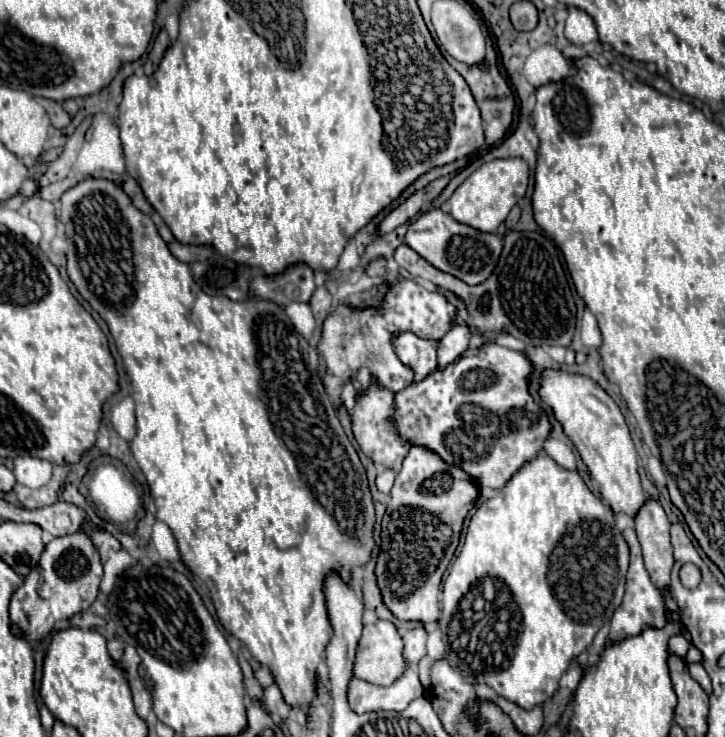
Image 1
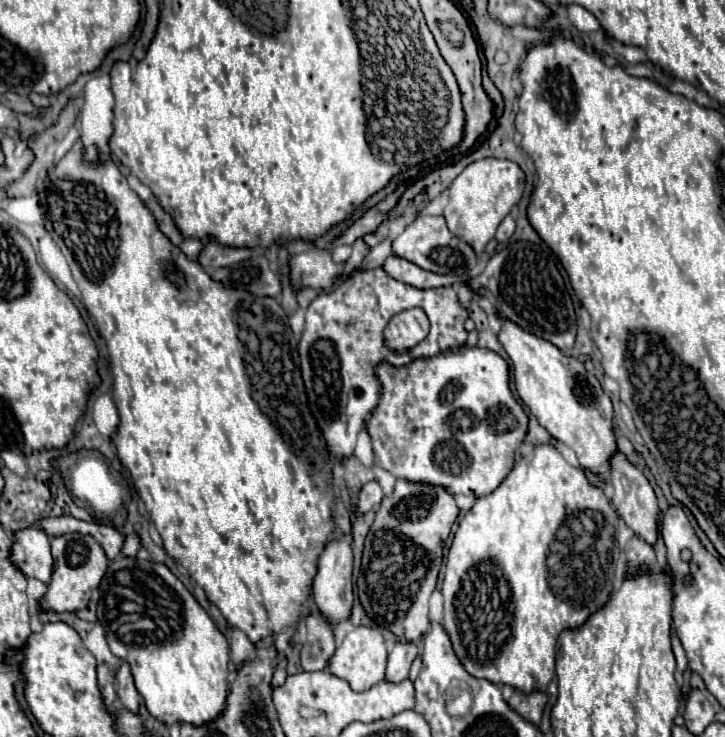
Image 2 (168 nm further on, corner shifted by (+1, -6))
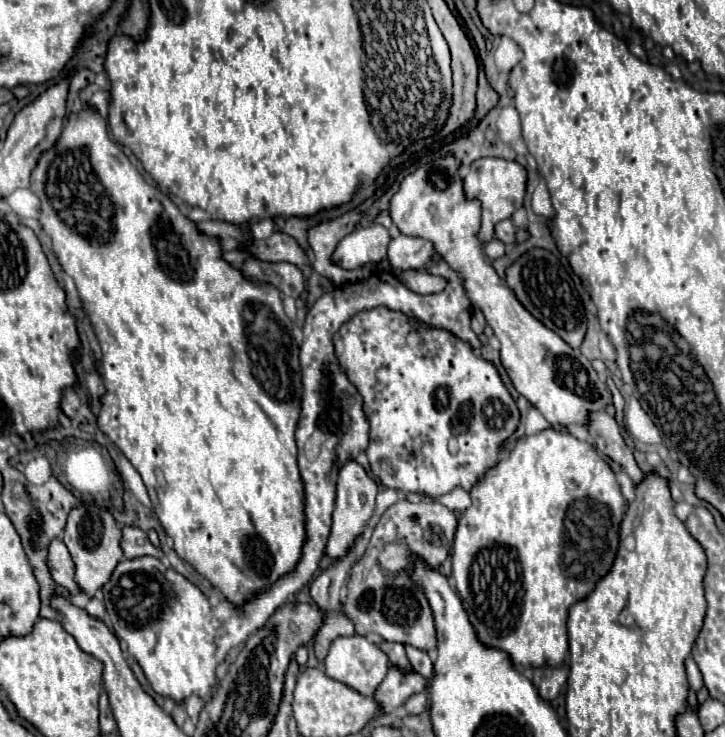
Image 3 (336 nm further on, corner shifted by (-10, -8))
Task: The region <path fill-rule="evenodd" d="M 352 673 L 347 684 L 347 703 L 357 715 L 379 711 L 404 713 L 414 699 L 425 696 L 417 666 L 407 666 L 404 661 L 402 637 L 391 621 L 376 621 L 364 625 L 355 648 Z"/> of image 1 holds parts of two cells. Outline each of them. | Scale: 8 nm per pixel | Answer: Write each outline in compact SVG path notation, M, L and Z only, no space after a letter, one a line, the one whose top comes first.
M376 621L376 623L364 625L355 648L353 677L373 685L388 686L394 683L405 669L407 669L407 663L402 656L402 637L398 635L394 624L391 621Z
M407 666L403 674L388 686L373 685L351 677L347 684L347 703L354 714L394 711L405 712L414 699L425 696L417 666Z

